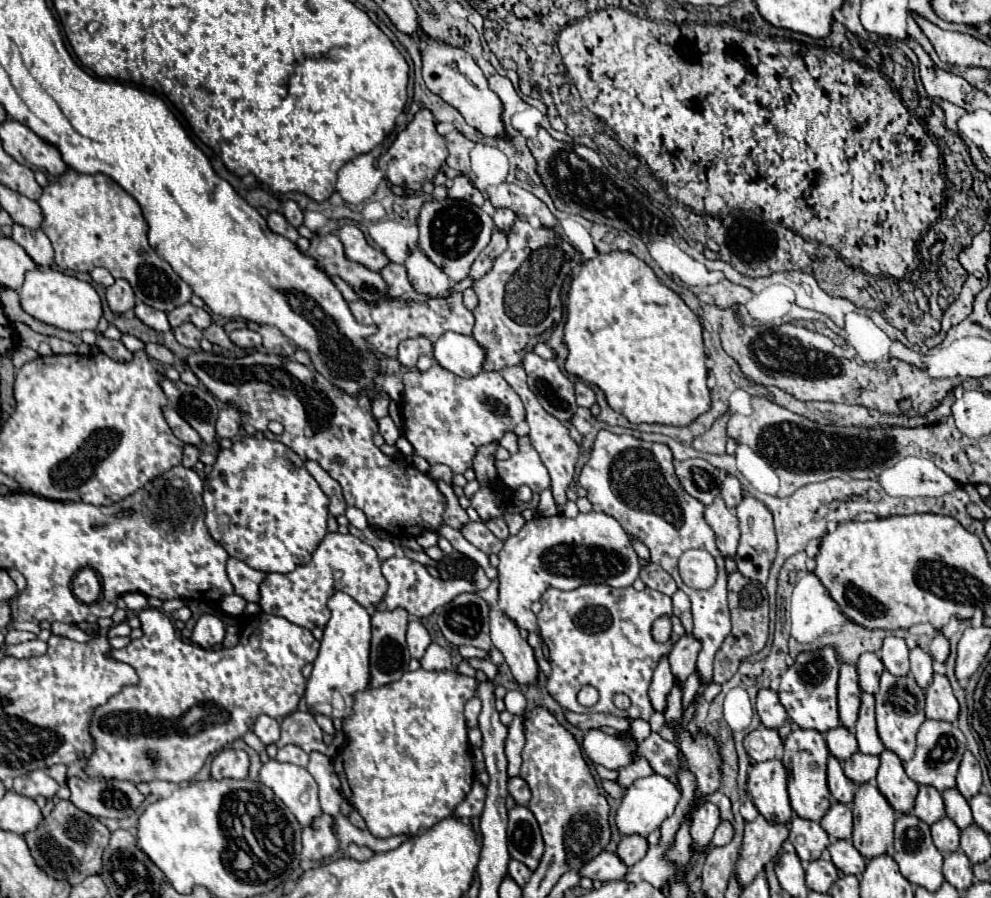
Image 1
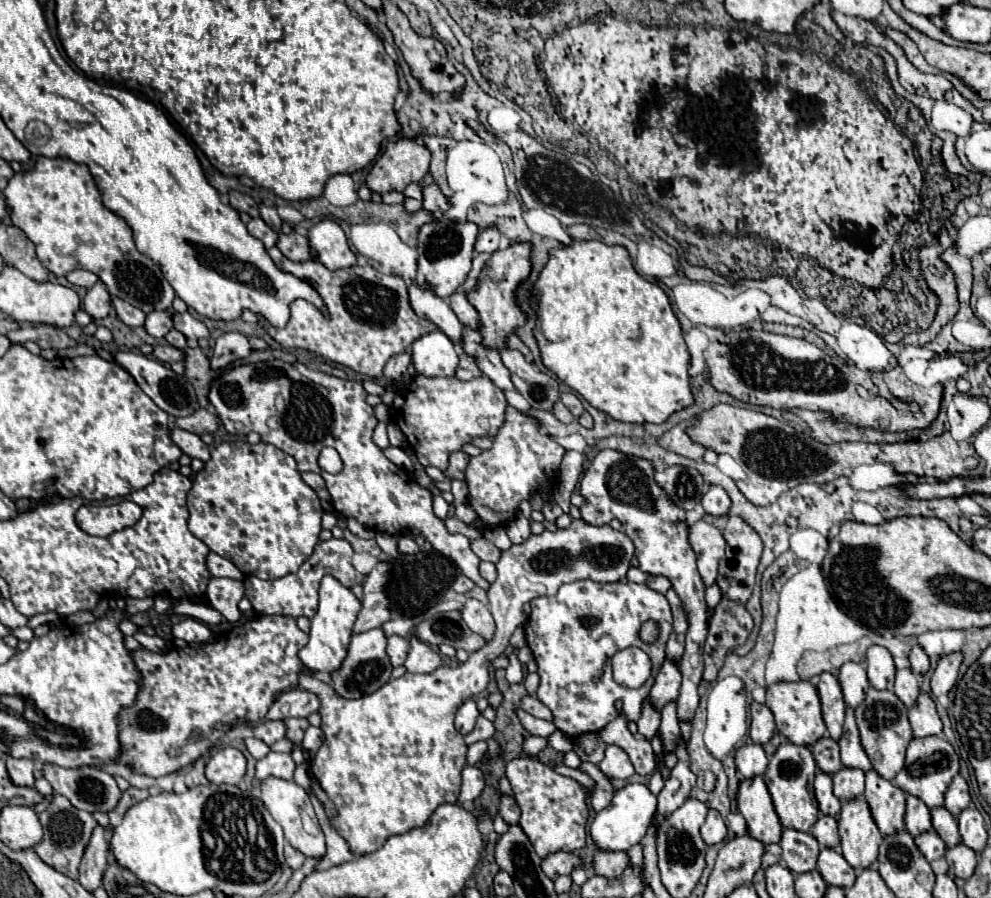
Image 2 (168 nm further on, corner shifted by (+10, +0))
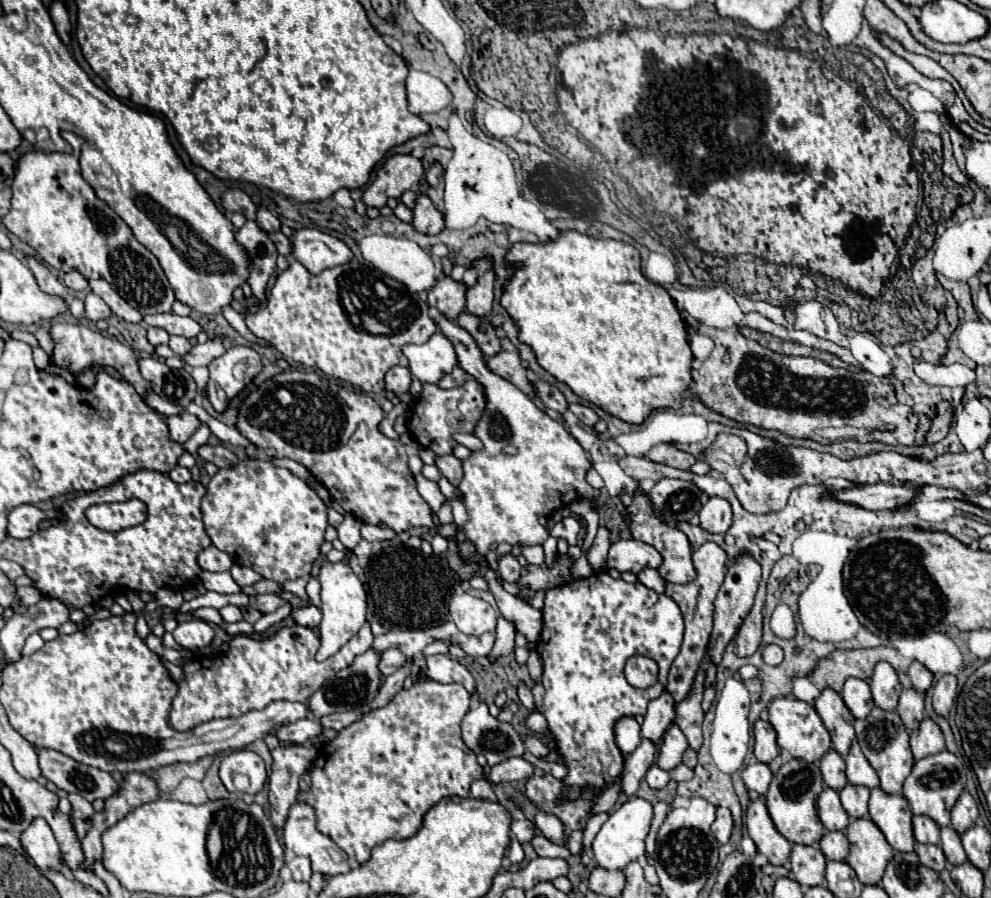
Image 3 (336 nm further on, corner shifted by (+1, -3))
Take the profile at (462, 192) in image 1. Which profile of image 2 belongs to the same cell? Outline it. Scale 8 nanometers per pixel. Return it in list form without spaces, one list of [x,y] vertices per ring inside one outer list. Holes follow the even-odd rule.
[[[430,184],[424,188],[424,208],[430,212],[446,212],[450,208],[450,200],[442,194],[438,184]]]

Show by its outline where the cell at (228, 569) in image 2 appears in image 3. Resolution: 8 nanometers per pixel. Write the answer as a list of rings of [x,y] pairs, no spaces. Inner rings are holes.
[[[209,545],[207,549],[203,549],[197,555],[197,563],[205,571],[229,571],[231,565],[233,565],[233,561],[229,559],[229,555],[223,553],[223,551],[219,551],[215,545]]]

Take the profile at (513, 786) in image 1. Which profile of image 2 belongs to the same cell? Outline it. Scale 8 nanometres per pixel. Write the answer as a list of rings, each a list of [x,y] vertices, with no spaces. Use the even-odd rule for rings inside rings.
[[[502,794],[500,798],[500,816],[506,820],[506,824],[518,824],[520,820],[520,808],[516,800],[508,794]]]

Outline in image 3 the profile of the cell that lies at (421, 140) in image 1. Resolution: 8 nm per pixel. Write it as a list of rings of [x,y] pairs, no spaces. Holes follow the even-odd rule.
[[[393,155],[375,173],[375,181],[363,193],[363,203],[367,207],[381,209],[389,197],[399,199],[405,191],[417,185],[421,175],[421,159],[411,155]]]

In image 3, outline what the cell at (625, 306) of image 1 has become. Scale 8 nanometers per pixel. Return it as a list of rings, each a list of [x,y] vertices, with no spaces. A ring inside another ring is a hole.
[[[561,231],[557,235],[557,239],[547,241],[547,243],[515,243],[509,253],[505,255],[505,265],[511,267],[511,279],[505,281],[503,285],[503,293],[501,293],[501,305],[505,307],[505,311],[511,315],[511,319],[515,321],[515,325],[519,327],[519,341],[529,345],[537,357],[537,363],[551,373],[557,381],[569,385],[569,389],[585,399],[595,403],[597,407],[601,407],[605,413],[627,421],[627,423],[643,423],[651,411],[661,409],[661,407],[671,407],[671,409],[679,409],[681,401],[683,401],[683,391],[691,385],[691,363],[693,363],[693,355],[687,343],[687,329],[685,323],[673,303],[673,299],[669,297],[669,293],[657,285],[651,283],[649,279],[643,277],[641,273],[641,255],[639,251],[623,241],[613,241],[613,239],[593,239],[589,235],[577,233],[577,231]]]

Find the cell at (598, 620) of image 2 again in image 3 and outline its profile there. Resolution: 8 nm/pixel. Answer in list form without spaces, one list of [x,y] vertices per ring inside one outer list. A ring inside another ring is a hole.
[[[607,573],[591,575],[587,579],[575,579],[565,585],[553,587],[545,595],[543,607],[543,631],[537,641],[537,653],[543,661],[543,715],[547,727],[557,743],[557,763],[567,767],[567,775],[561,779],[565,785],[565,797],[577,801],[583,791],[591,791],[599,797],[609,789],[623,771],[623,753],[615,745],[613,727],[625,715],[645,715],[649,701],[657,699],[665,691],[665,679],[673,659],[679,653],[683,639],[683,615],[671,597],[655,593],[641,583],[625,583],[613,579]],[[633,655],[643,655],[659,665],[657,683],[647,689],[635,689],[627,683],[623,667]]]

